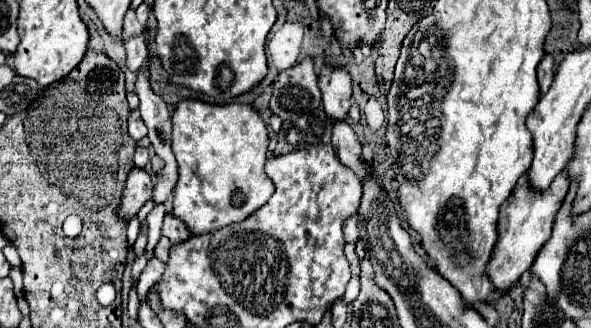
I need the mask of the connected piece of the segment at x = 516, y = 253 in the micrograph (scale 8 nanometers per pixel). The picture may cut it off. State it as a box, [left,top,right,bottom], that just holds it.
[487,172,569,290]

